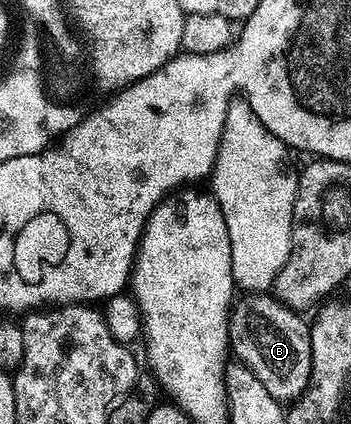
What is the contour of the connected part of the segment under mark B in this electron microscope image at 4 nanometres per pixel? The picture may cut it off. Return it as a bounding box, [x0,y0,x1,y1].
[230,295,310,403]

